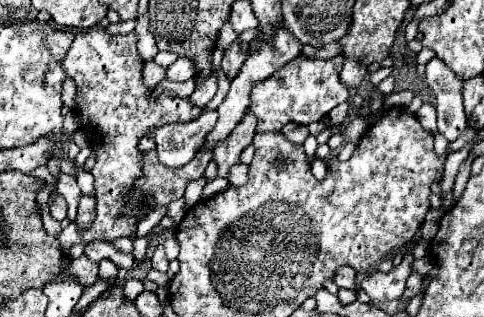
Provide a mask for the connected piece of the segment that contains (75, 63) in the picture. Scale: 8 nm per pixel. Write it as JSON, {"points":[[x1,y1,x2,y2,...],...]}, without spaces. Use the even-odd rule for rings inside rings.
{"points":[[94,26,76,34,72,48,62,60,66,76,76,84,74,112,80,118,80,128,98,138,94,150,96,164,92,168,98,200,96,218,88,230,78,228,78,234,86,244,96,240,114,242,122,236,132,240,136,238,136,224,150,212,150,204,132,204,128,200,130,188,138,178,142,178,142,152,138,150,140,138,144,138,152,128,190,122,202,114,202,108,194,106,188,98,178,98,168,90,158,98,152,98,154,88,146,86,142,80,144,60,136,50,136,42,136,32,112,36,102,26],[128,208,132,214,126,214]]}

